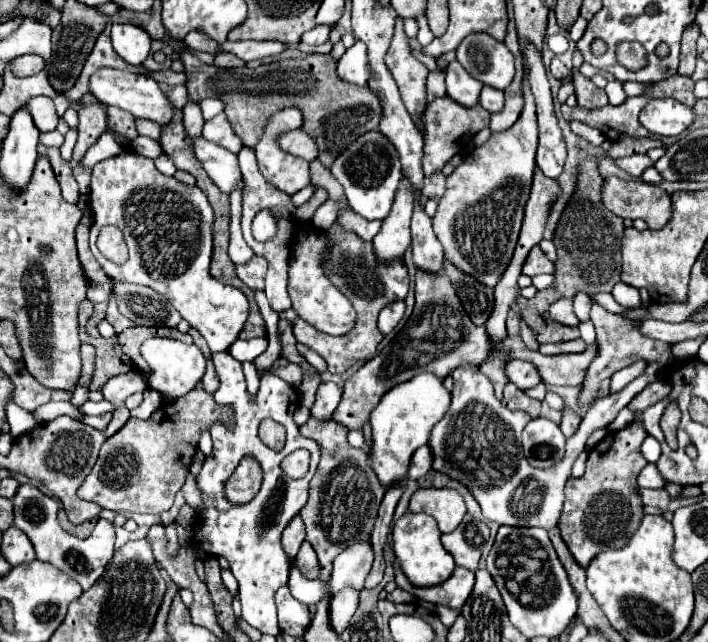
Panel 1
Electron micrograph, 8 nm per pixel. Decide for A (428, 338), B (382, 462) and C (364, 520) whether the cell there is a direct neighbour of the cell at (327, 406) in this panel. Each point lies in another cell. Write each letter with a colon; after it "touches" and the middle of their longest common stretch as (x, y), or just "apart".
A: touches (338, 402)
B: apart
C: touches (320, 419)

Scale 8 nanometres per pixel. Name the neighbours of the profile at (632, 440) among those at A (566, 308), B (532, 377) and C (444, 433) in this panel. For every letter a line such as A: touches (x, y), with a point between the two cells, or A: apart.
A: apart
B: apart
C: touches (563, 500)

